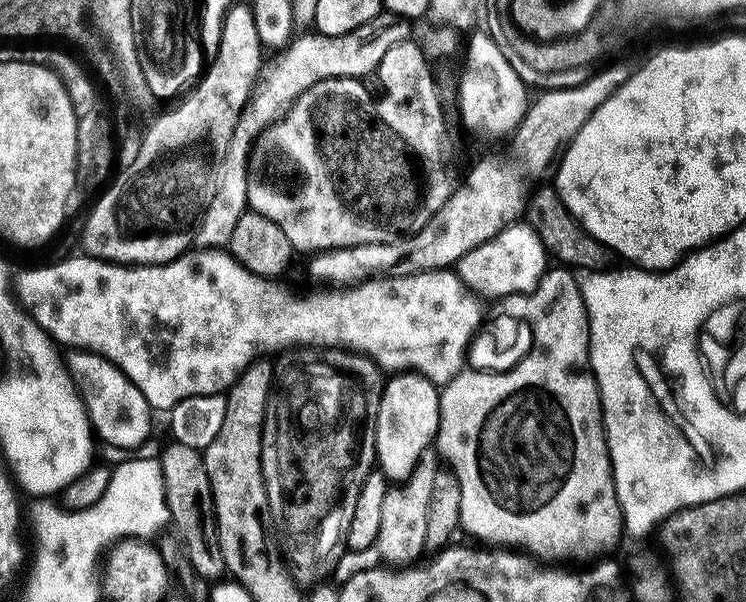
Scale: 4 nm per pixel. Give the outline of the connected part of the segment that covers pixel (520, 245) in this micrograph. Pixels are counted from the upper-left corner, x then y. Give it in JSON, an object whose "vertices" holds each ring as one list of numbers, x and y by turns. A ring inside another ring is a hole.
{"vertices":[[517,222,503,228,498,235,482,242,482,246,474,246,474,250,466,253,461,260,456,261,454,271,469,293,477,297,514,296,527,294,536,289,536,284,546,271,544,256,546,249,540,240,540,233,530,223]]}

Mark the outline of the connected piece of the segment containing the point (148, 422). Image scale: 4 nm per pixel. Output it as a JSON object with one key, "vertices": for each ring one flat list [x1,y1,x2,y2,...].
{"vertices":[[83,350,73,351,71,355,69,372,74,380,80,382,89,415,96,418,99,413,104,413,96,420,99,437,101,434,108,443,122,448,134,448,142,443,150,432,154,416,145,395,120,368,114,367,104,356]]}

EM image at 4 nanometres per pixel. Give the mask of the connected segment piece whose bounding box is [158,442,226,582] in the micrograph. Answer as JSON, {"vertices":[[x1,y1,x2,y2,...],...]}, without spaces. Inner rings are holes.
{"vertices":[[168,442,168,445,164,448,164,453,159,453,158,459,164,475,164,488,171,515,173,517,188,516,188,525,184,528,184,540,188,543,188,558,192,562,192,570,201,580,209,582,223,581,226,576,226,569,224,559,220,556,220,540,216,536,216,507,212,501,212,487,210,486,210,478,206,474,206,466,204,465,201,449]]}

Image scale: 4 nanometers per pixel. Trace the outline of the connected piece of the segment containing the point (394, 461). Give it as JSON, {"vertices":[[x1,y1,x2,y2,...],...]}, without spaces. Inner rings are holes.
{"vertices":[[396,374,384,388,376,409,376,464,392,482,403,482,433,447,440,425,440,392,419,374]]}

